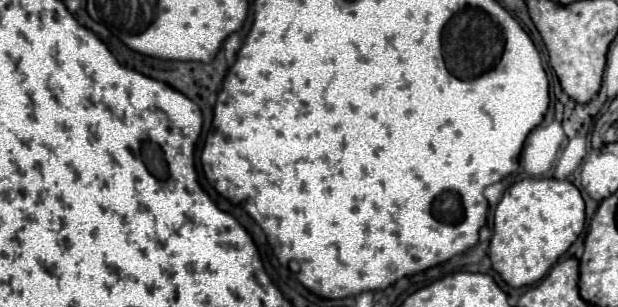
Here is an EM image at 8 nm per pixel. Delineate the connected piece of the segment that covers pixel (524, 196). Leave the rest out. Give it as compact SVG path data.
M527 177L513 183L495 209L489 257L493 269L511 287L533 285L571 247L585 225L585 203L579 189L553 177Z

